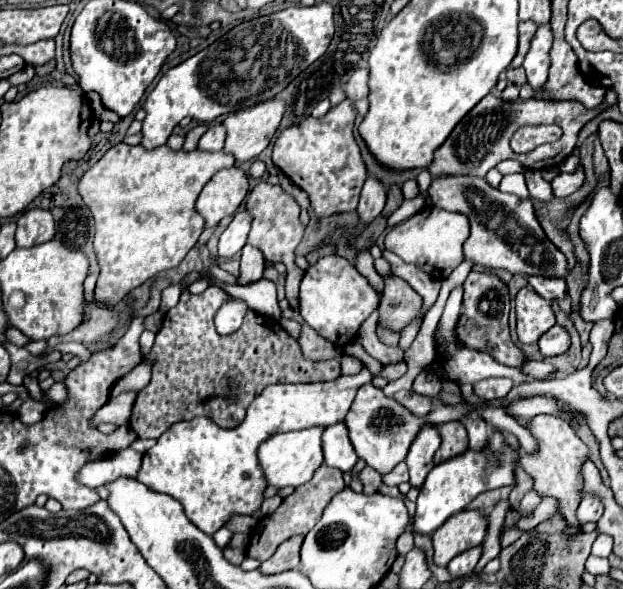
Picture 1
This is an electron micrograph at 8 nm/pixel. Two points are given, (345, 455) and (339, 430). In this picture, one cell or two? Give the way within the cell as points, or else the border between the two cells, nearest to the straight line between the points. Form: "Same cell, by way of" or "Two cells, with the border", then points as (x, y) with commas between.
Same cell, by way of (344, 443)

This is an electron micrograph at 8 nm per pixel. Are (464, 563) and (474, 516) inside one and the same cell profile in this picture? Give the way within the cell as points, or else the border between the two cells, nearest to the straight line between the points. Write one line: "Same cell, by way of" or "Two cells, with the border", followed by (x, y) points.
Two cells, with the border (447, 568), (448, 563), (456, 555), (460, 555), (460, 553), (464, 553), (464, 551), (468, 551), (472, 547), (481, 546)

